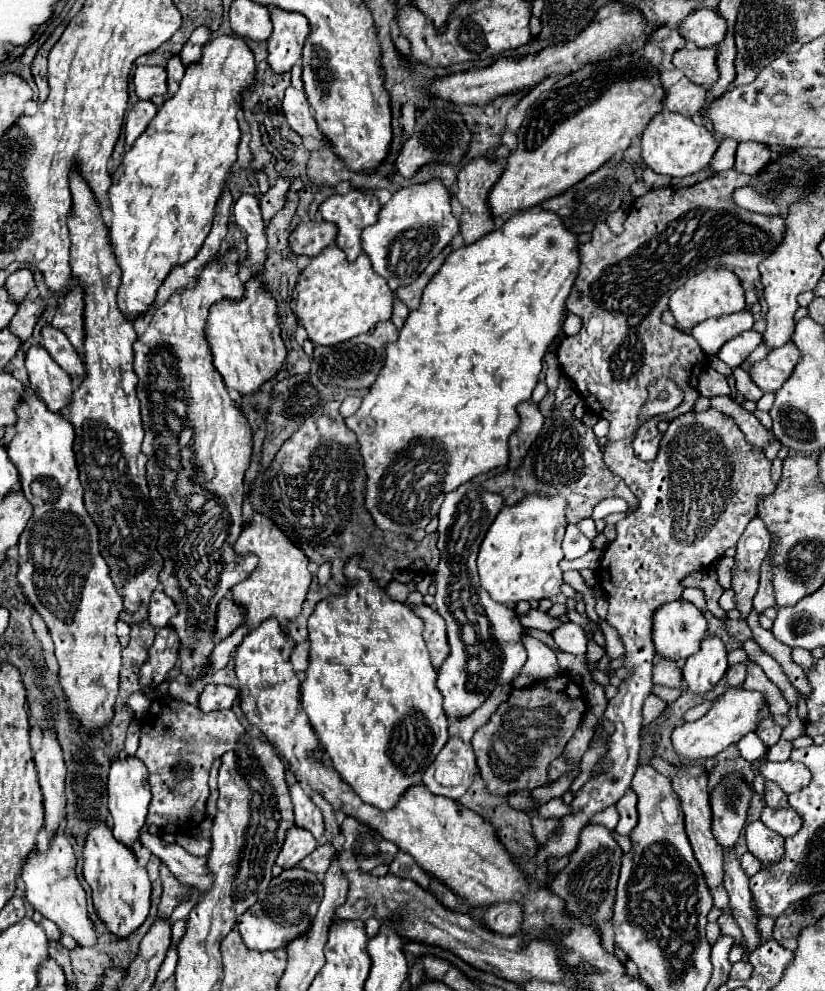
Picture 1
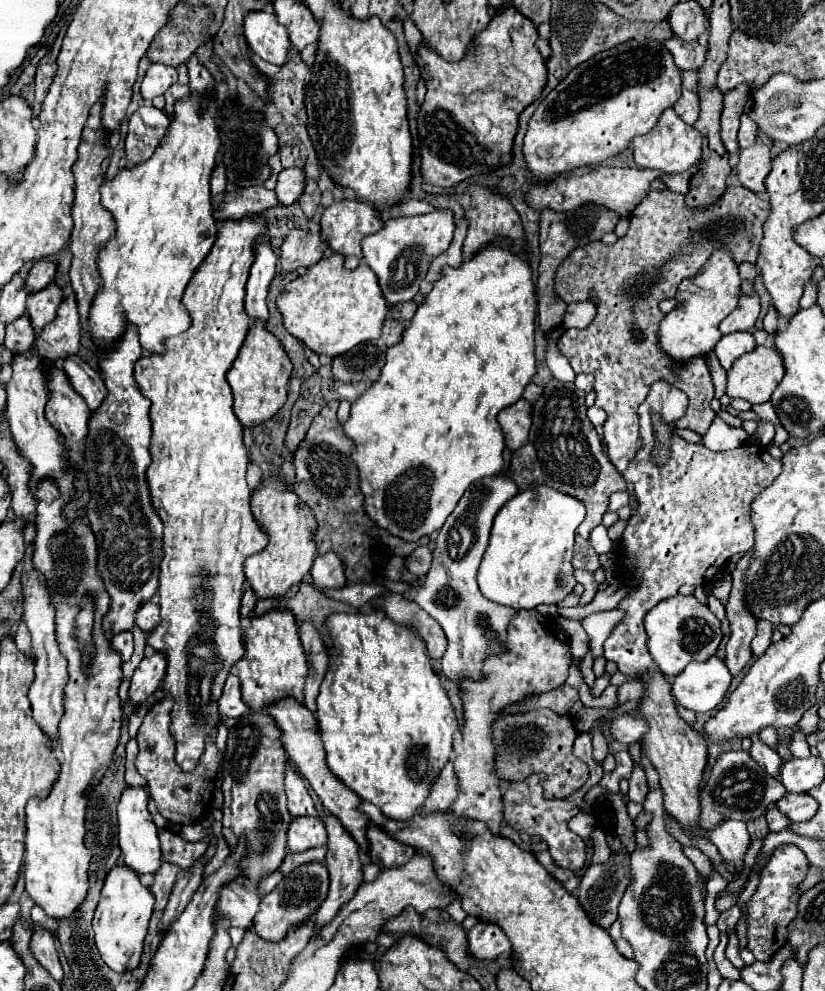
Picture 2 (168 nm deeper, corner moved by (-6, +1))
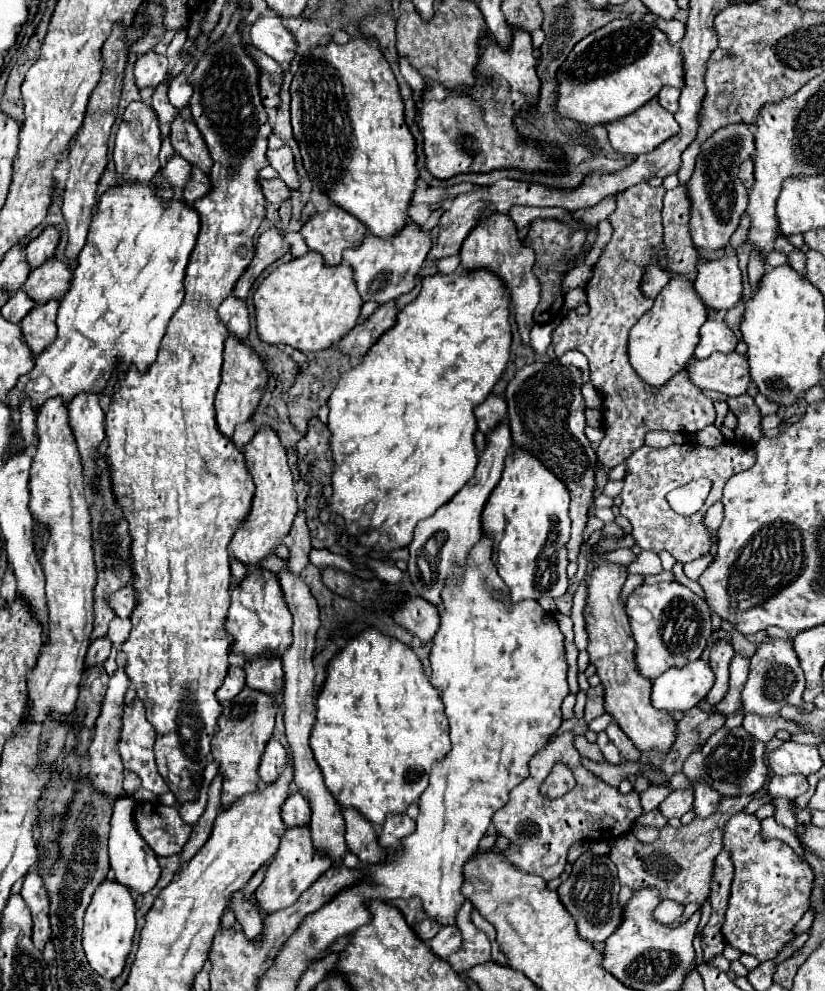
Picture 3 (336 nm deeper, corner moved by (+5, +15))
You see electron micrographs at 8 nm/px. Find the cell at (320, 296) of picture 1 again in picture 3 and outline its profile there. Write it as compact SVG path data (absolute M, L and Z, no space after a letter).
M315 251L273 269L257 287L253 299L259 337L269 345L293 345L303 353L323 351L337 343L357 325L363 307L353 269L343 263L329 267Z

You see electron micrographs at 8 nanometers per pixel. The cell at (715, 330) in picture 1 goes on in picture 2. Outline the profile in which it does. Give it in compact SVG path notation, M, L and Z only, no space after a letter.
M738 295L738 307L720 323L722 333L734 333L734 331L750 331L760 315L760 301L758 295Z

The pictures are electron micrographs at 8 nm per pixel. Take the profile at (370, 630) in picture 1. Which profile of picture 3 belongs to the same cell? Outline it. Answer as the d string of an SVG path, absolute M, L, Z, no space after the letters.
M367 627L365 631L361 631L355 637L351 637L349 639L349 647L341 649L329 661L329 665L327 665L327 677L325 677L319 693L317 693L317 703L315 705L317 705L317 719L315 719L315 725L313 725L313 731L311 731L311 749L313 749L317 765L323 771L325 785L333 793L333 797L337 799L337 803L341 807L355 807L371 823L381 825L381 821L385 821L387 813L399 813L399 811L403 813L409 803L417 801L419 795L425 791L425 787L429 783L429 773L431 773L433 763L439 761L441 757L445 757L445 751L449 751L449 729L447 729L447 717L443 713L443 701L439 699L437 691L429 683L429 679L427 679L427 675L423 671L423 663L419 661L419 657L415 655L415 651L409 645L401 643L395 637L383 635L375 627Z

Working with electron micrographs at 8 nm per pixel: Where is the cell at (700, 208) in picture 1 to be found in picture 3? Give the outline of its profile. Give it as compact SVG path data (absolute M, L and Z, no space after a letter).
M649 183L633 185L617 193L617 209L611 213L609 223L613 237L605 245L593 277L587 281L589 313L579 315L569 311L561 325L553 331L553 349L557 357L577 349L589 359L591 383L603 395L603 427L605 437L597 447L599 461L605 467L623 463L633 451L643 445L647 431L665 429L679 433L695 433L715 421L713 401L701 393L689 379L687 369L679 371L661 387L649 387L629 363L629 331L635 321L651 309L653 299L641 293L641 279L647 265L657 265L669 271L669 257L663 241L663 207L665 187L651 187Z

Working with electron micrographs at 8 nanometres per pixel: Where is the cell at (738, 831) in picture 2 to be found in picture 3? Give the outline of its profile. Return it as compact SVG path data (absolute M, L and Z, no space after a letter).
M705 783L695 785L695 815L699 819L707 819L715 811L719 811L719 803L721 803L719 793L709 789L709 785Z

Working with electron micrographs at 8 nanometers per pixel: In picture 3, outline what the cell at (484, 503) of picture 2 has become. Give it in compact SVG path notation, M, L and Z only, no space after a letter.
M505 421L501 429L495 429L493 433L487 435L487 449L479 455L475 475L465 483L465 487L457 491L453 499L447 501L443 507L439 507L429 519L419 521L415 527L415 537L409 545L411 557L407 561L407 579L413 585L415 593L433 603L437 609L441 609L441 591L445 587L445 581L451 577L455 579L463 577L469 551L481 539L481 511L503 475L509 447L511 447L511 433L509 433L509 421Z

